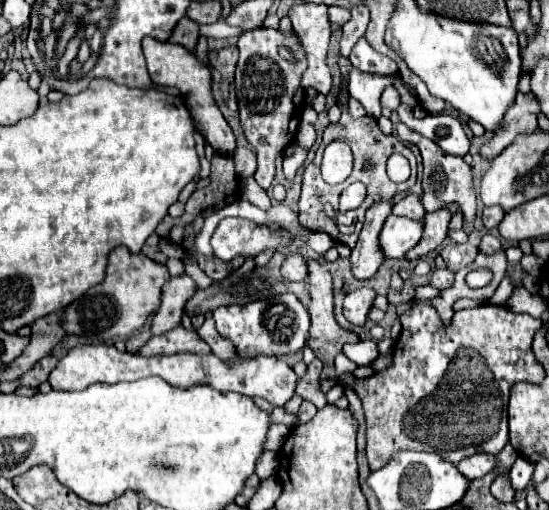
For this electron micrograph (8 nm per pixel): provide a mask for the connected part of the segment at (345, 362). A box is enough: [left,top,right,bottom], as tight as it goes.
[334,352,356,384]

